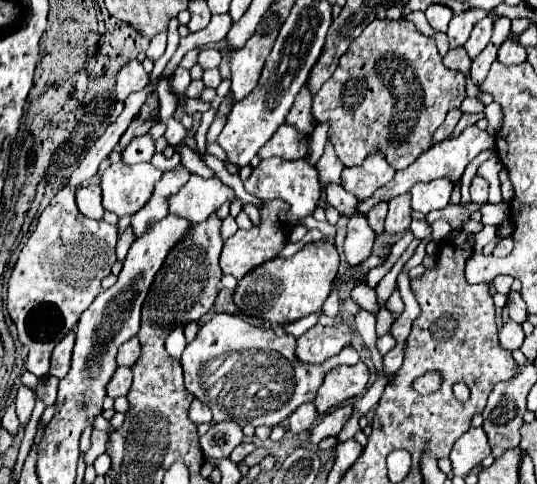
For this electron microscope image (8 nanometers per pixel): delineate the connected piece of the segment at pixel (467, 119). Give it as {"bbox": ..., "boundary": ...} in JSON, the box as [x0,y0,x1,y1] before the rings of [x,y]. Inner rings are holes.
{"bbox":[450,113,484,137],"boundary":[[[462,113],[462,117],[460,117],[460,121],[458,121],[458,125],[454,127],[454,131],[452,131],[452,135],[450,137],[458,137],[468,125],[472,125],[472,123],[476,123],[478,119],[482,119],[484,117],[484,113]]]}

